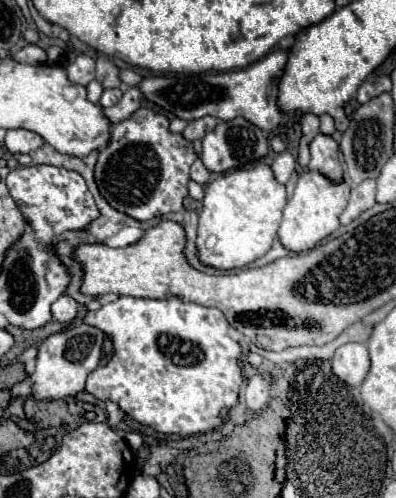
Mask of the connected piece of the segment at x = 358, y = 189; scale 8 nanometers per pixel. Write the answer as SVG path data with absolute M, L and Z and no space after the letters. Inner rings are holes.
M367 178L365 182L353 186L351 190L351 198L349 204L345 208L345 212L341 214L341 224L349 224L353 222L361 212L369 210L375 204L375 180Z

